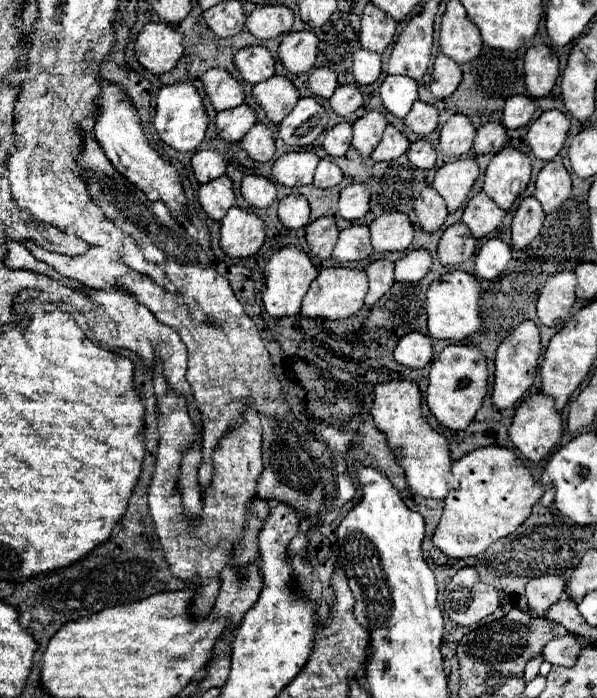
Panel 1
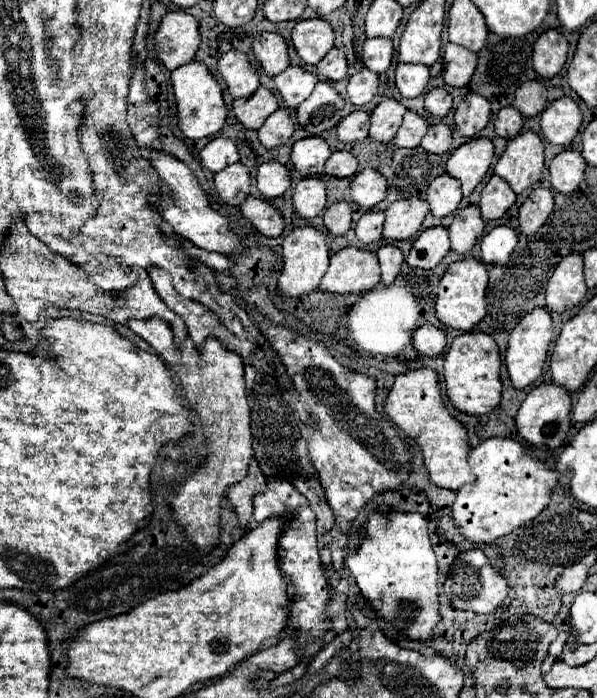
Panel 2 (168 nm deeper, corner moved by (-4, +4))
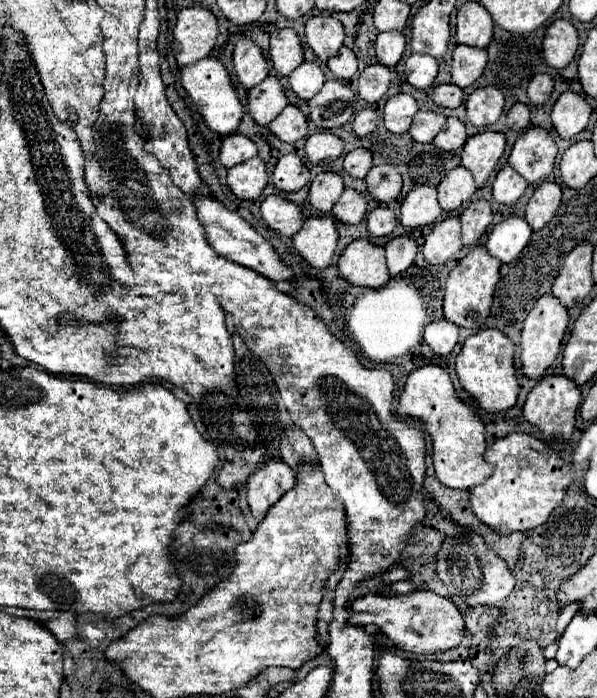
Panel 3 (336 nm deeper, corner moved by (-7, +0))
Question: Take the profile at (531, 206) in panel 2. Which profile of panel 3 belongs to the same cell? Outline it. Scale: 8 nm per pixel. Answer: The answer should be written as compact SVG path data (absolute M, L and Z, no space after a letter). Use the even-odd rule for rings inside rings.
M542 182L534 190L526 206L526 222L530 224L532 230L540 230L552 220L554 212L560 206L560 198L562 198L562 190L554 182Z

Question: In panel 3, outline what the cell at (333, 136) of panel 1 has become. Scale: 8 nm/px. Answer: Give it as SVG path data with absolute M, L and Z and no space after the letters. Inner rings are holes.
M370 108L360 110L360 112L356 114L354 122L352 122L352 130L354 130L354 134L356 134L358 138L372 134L372 132L376 130L376 112L370 110Z

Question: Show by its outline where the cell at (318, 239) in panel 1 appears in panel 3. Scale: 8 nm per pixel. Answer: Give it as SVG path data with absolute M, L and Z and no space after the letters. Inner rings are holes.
M344 190L332 208L332 216L342 224L358 224L366 214L366 198L354 190Z

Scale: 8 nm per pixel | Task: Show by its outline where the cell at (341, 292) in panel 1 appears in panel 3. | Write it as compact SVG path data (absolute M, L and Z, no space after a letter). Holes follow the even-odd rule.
M354 240L338 258L338 276L354 286L382 288L390 280L384 250L368 240Z

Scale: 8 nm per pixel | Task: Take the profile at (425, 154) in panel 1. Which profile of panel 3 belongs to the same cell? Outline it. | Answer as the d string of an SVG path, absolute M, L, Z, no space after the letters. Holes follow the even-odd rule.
M448 118L444 128L432 140L432 144L442 152L458 150L464 142L466 142L466 128L458 118Z

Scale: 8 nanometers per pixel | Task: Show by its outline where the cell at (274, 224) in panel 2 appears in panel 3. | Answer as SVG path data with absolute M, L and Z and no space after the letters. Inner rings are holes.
M278 194L264 198L260 206L260 214L262 214L262 220L282 236L294 236L304 222L300 208Z

